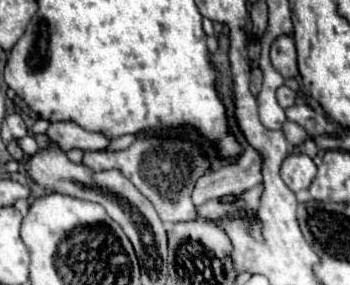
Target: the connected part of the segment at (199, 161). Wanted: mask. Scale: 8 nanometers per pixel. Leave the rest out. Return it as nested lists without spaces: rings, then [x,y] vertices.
[[[143,135],[125,151],[105,153],[105,151],[87,151],[83,163],[91,171],[119,169],[155,207],[161,221],[193,221],[197,219],[195,205],[191,203],[191,189],[197,177],[209,171],[207,157],[191,141],[181,141],[177,137],[155,137]]]

